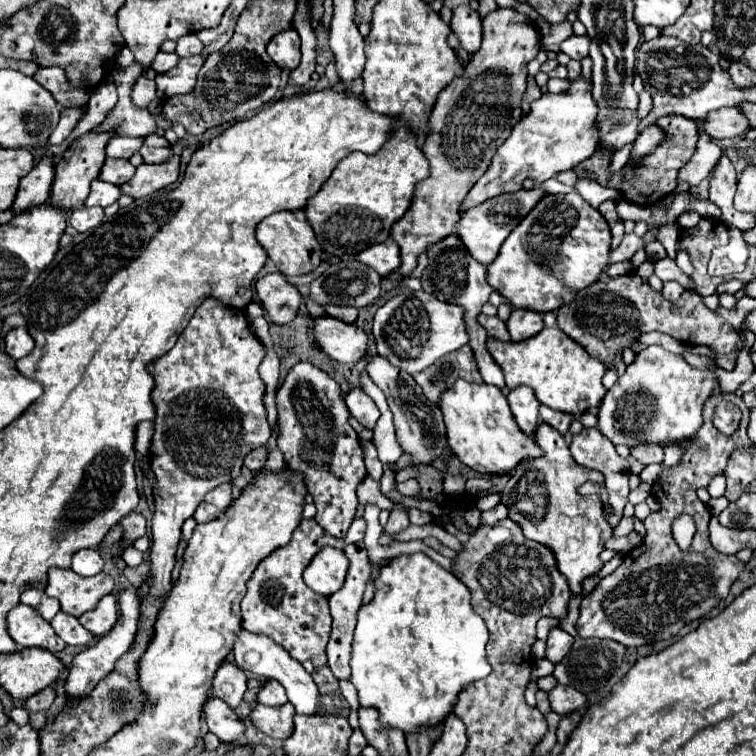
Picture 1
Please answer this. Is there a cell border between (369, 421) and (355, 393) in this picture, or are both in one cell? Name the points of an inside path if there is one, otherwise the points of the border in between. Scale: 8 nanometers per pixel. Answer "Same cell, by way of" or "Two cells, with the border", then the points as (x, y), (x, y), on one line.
Same cell, by way of (370, 413), (358, 408)

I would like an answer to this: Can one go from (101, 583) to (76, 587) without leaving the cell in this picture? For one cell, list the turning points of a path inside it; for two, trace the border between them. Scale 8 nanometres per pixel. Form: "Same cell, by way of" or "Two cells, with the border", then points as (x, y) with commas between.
Same cell, by way of (86, 598)

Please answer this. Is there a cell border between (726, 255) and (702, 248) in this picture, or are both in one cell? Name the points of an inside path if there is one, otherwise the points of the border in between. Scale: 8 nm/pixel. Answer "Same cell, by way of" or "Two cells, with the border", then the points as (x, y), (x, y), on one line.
Two cells, with the border (722, 280), (721, 277), (712, 276), (709, 273), (709, 263), (712, 252), (729, 242), (729, 227)

